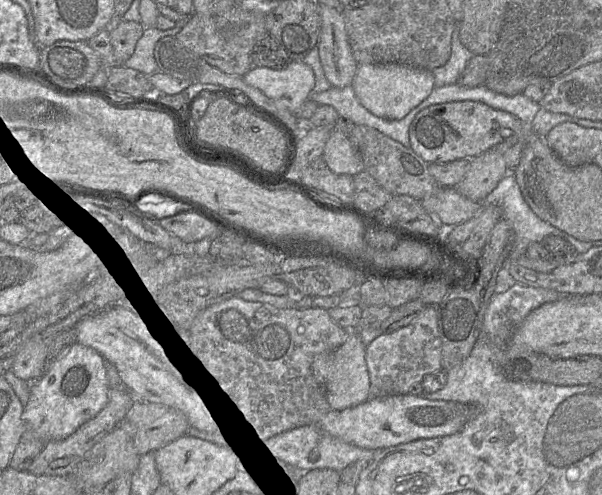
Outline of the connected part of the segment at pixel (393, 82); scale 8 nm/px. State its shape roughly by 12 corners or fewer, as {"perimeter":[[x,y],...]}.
{"perimeter":[[360,64],[352,87],[378,117],[398,120],[435,88],[432,70]]}

